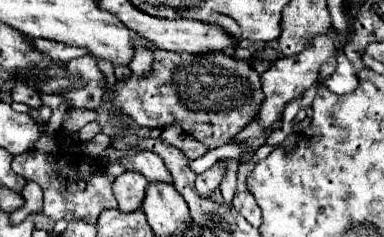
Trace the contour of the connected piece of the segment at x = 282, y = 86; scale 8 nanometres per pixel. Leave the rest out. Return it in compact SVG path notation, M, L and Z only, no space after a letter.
M329 27L327 33L323 35L315 35L309 45L299 53L299 55L293 55L293 57L279 57L277 61L271 63L271 67L261 75L261 91L265 95L261 107L259 107L259 113L257 117L235 137L235 143L243 143L247 139L255 139L255 137L261 137L265 135L265 129L271 129L273 123L277 123L281 119L281 113L283 109L287 107L287 103L291 103L293 99L301 99L303 93L313 85L317 83L319 79L319 69L321 65L327 61L327 59L337 59L339 57L339 47L337 47L337 39L339 39L339 33L335 27Z

